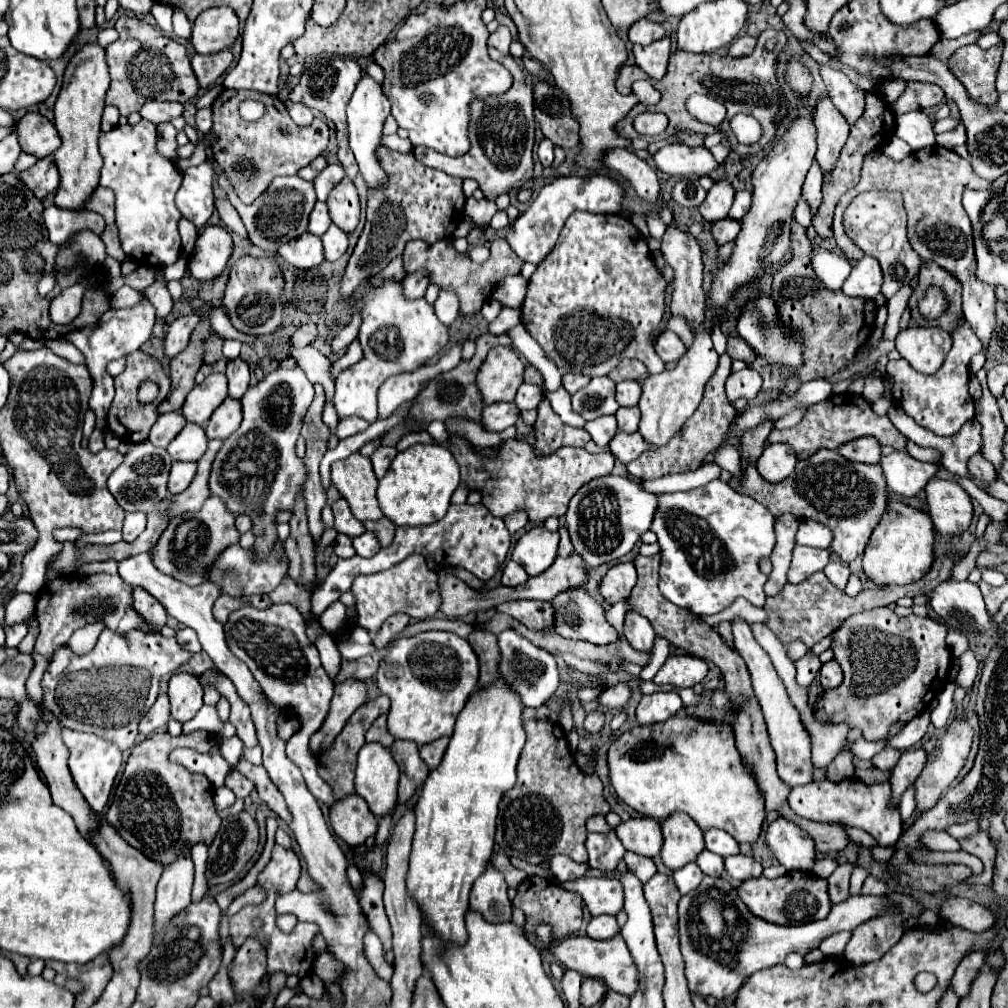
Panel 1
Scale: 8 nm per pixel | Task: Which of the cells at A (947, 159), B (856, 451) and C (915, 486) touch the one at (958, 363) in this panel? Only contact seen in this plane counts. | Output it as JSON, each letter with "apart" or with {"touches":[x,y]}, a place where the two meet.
{"A":{"touches":[974,332]},"B":"apart","C":"apart"}

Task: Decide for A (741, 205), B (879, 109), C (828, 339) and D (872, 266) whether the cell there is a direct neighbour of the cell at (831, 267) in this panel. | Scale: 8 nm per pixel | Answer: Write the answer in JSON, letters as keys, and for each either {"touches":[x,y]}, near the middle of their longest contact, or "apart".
{"A":"apart","B":{"touches":[814,229]},"C":{"touches":[813,268]},"D":{"touches":[847,276]}}

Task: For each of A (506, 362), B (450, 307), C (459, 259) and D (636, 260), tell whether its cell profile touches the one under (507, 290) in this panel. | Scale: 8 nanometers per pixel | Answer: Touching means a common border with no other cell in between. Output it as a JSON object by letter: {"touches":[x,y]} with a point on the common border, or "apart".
{"A":"apart","B":"apart","C":{"touches":[500,280]},"D":{"touches":[525,294]}}

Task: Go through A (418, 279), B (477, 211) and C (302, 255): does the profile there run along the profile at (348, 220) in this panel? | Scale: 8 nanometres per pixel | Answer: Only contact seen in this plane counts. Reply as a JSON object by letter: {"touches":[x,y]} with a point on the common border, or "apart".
{"A":"apart","B":"apart","C":"apart"}

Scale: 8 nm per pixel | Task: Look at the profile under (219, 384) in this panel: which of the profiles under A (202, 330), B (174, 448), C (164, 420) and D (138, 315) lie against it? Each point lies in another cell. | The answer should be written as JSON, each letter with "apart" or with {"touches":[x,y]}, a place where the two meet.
{"A":{"touches":[186,397]},"B":{"touches":[196,423]},"C":{"touches":[184,416]},"D":"apart"}

